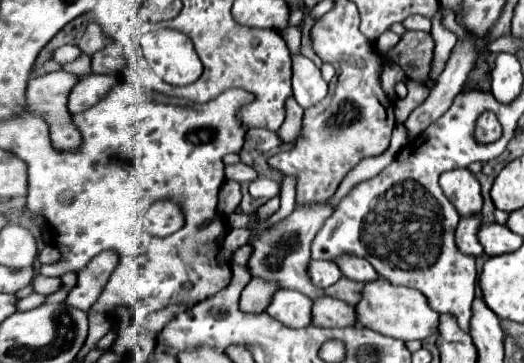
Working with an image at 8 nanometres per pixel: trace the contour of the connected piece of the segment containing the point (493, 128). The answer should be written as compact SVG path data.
M484 112L476 124L476 140L478 142L494 142L502 134L502 128L492 112Z

